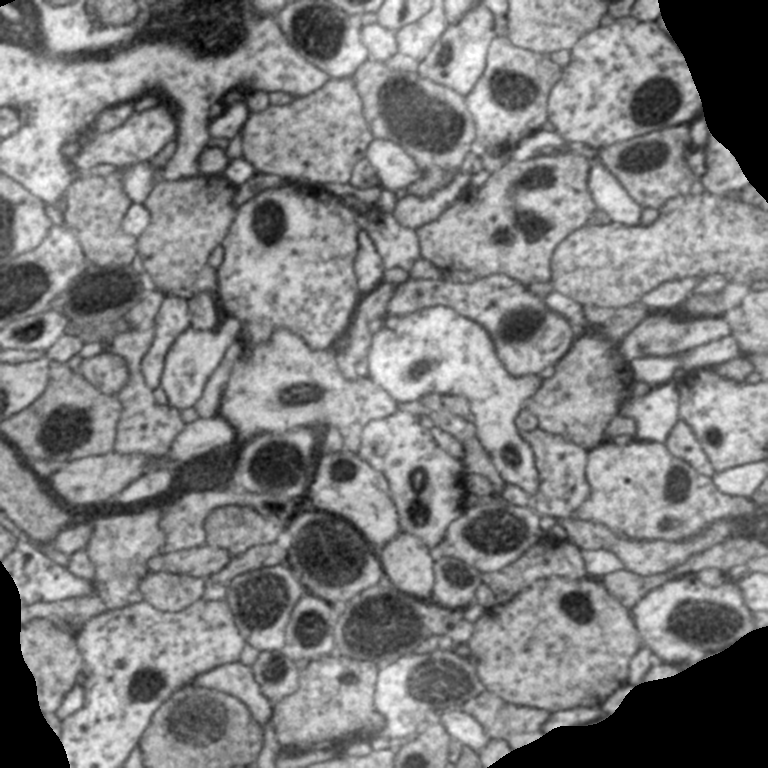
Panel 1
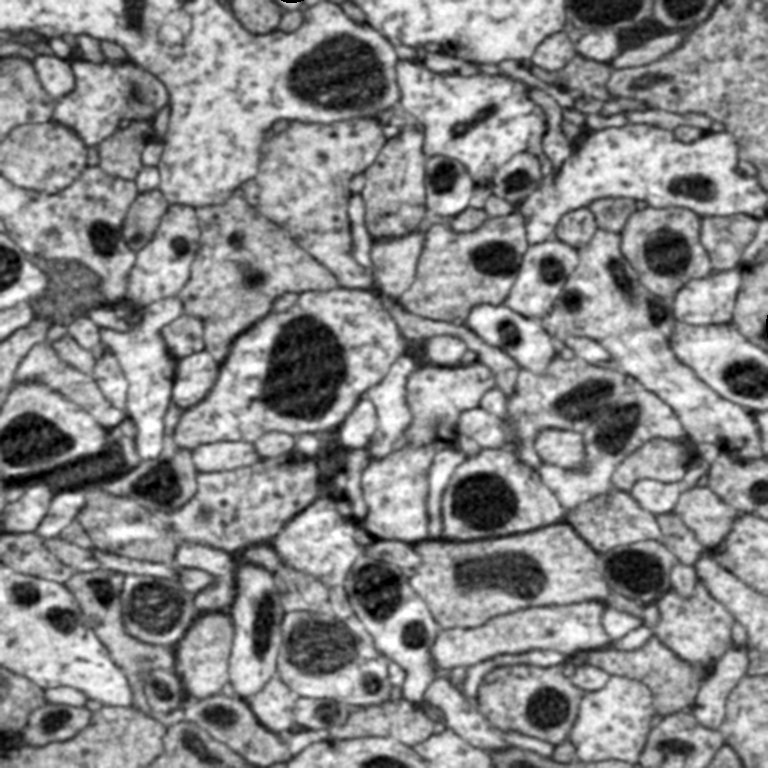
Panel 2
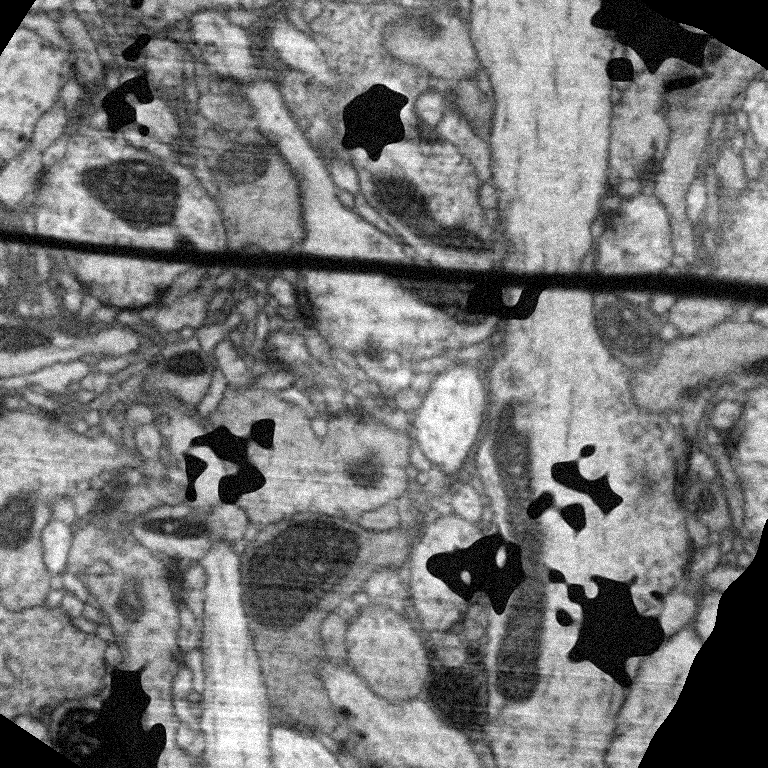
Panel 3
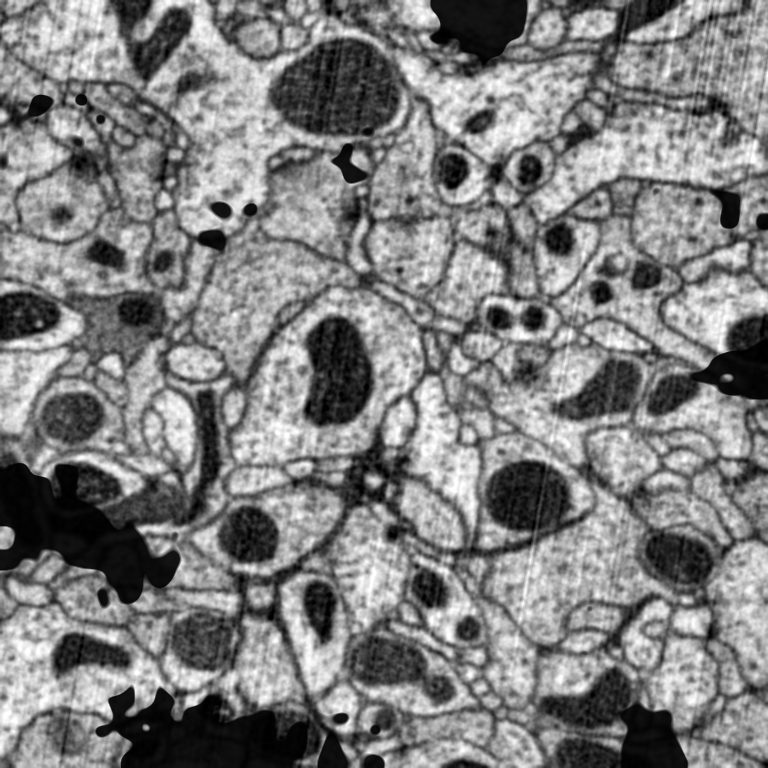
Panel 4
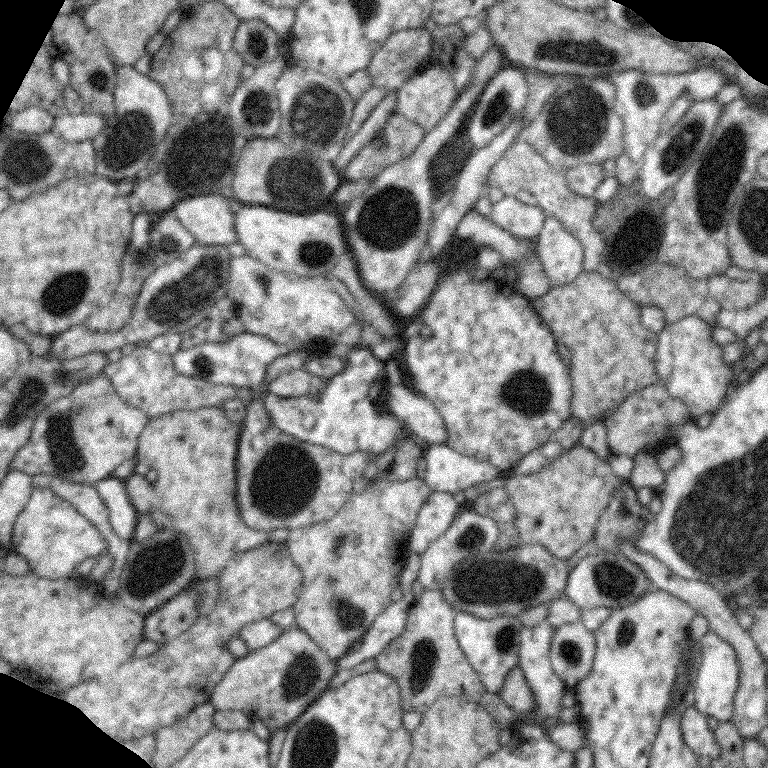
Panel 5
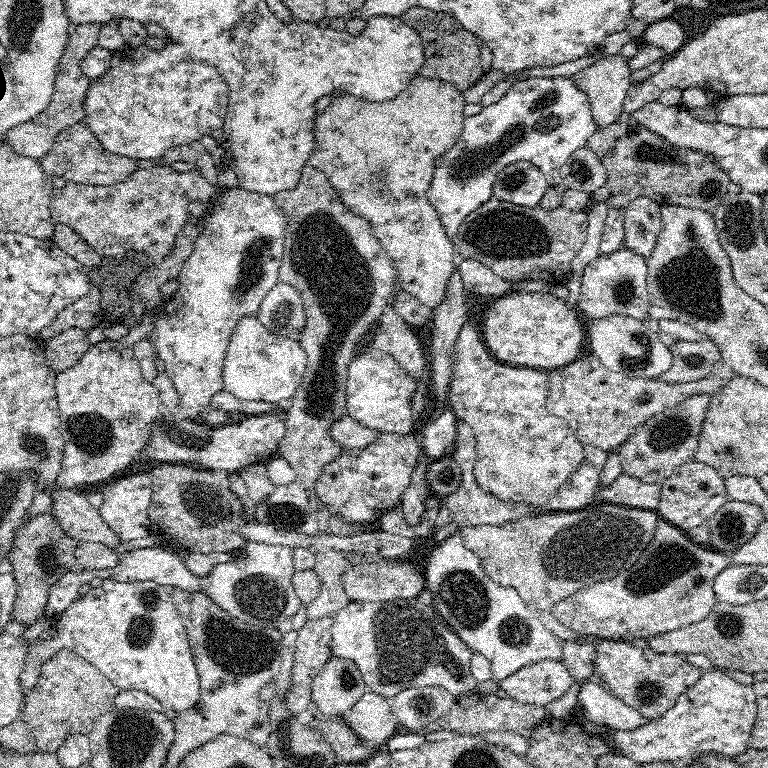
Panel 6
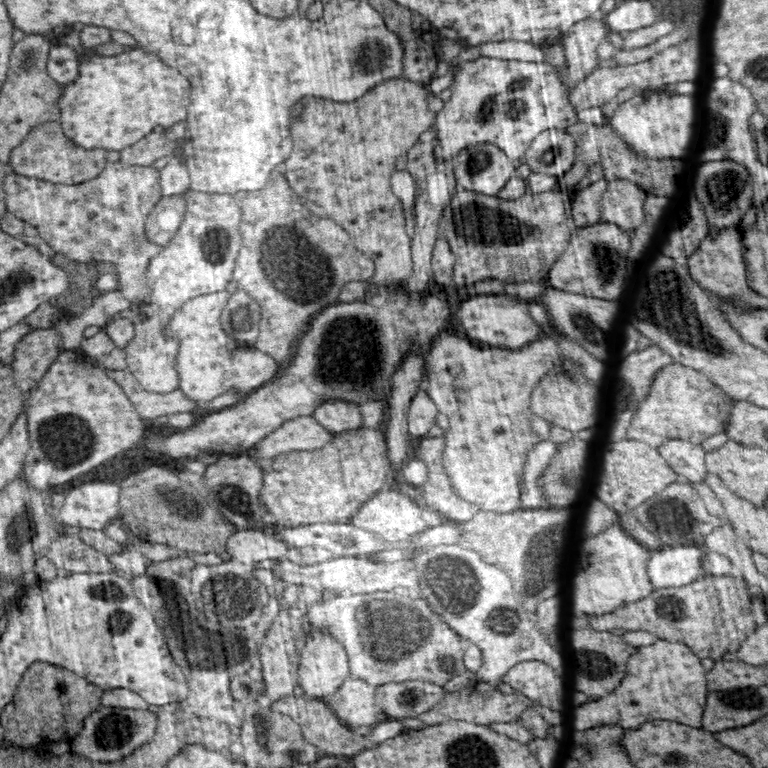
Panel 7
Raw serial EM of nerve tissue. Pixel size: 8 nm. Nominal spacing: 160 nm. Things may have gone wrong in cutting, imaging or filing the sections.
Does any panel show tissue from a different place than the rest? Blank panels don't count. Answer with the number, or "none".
3

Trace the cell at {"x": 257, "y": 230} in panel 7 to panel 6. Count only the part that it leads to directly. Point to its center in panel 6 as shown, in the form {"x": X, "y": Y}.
{"x": 332, "y": 257}

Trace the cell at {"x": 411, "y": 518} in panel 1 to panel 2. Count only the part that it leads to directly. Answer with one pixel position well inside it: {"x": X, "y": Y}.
{"x": 321, "y": 541}

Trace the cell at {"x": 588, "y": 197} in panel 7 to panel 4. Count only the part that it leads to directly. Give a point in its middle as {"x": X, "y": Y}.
{"x": 640, "y": 141}

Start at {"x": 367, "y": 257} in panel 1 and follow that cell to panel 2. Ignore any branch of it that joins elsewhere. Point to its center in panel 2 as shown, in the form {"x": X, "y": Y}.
{"x": 356, "y": 430}

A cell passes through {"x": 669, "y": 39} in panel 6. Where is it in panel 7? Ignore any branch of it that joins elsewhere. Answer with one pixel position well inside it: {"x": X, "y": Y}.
{"x": 634, "y": 14}

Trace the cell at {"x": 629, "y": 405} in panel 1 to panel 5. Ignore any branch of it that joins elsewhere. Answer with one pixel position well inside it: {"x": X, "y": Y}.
{"x": 113, "y": 493}

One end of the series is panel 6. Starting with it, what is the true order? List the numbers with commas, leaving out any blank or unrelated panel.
6, 7, 2, 4, 5, 1

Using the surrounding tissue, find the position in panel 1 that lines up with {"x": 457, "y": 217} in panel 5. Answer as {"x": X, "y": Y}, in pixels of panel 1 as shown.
{"x": 226, "y": 423}

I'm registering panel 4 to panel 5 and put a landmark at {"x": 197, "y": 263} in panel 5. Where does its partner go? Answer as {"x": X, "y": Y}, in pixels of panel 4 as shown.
{"x": 376, "y": 680}

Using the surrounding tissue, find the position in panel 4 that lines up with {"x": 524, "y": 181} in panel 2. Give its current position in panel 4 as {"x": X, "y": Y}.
{"x": 539, "y": 174}

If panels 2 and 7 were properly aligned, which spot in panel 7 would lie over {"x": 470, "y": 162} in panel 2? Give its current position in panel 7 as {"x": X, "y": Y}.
{"x": 501, "y": 135}

